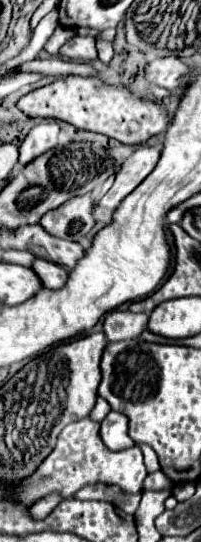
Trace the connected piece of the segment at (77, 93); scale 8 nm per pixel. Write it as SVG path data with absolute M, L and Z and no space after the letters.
M63 76L53 84L47 84L17 102L17 108L31 118L57 118L65 120L81 130L105 134L123 144L143 144L153 136L165 134L171 124L169 114L155 102L147 102L135 96L125 86L107 84L101 76Z

